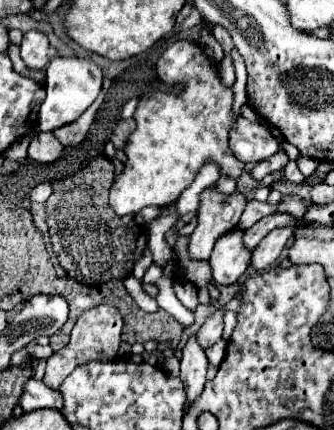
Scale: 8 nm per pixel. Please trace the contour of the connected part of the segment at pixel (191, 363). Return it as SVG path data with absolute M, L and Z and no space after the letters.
M192 335L184 349L182 349L182 359L180 359L180 379L186 387L188 399L186 403L192 403L204 389L206 383L206 367L208 367L208 359L204 349L198 345L196 335Z

